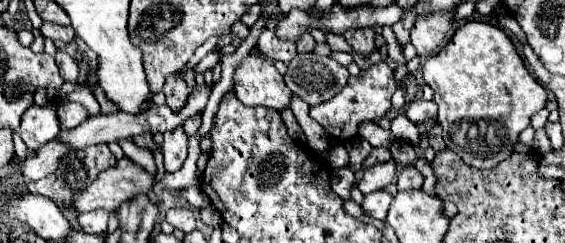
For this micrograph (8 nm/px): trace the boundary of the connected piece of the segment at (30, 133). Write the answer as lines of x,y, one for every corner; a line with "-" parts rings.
49,101
47,105
31,105
21,119
21,125
17,133
25,141
27,149
37,151
41,149
47,141
57,137
59,133
59,117
57,117
57,103

